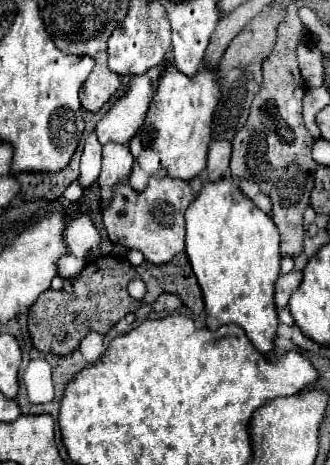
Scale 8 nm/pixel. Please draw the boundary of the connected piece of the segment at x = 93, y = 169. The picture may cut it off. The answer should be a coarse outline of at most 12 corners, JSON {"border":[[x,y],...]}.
{"border":[[90,132],[80,156],[84,188],[100,176],[102,146]]}

